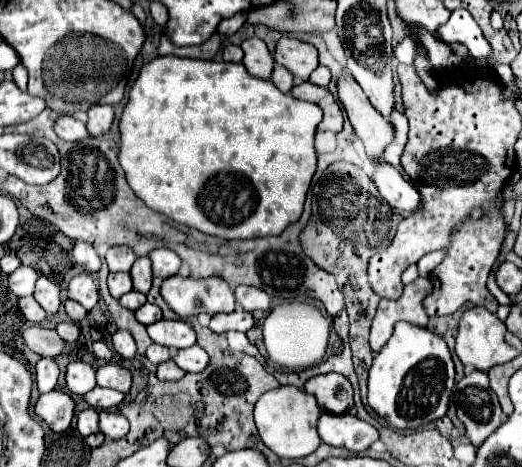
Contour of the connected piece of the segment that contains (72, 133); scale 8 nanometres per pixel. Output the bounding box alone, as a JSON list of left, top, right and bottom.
[54,115,88,141]

